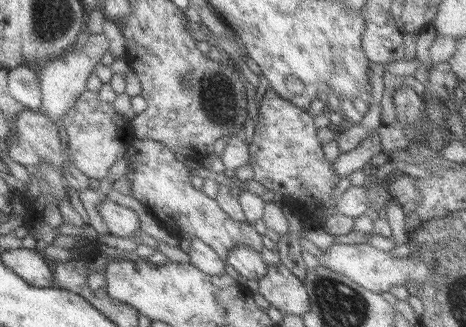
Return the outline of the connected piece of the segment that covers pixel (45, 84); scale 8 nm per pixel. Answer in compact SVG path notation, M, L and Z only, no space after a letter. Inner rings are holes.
M89 34L84 46L76 49L73 45L64 55L50 59L37 73L40 90L39 107L44 109L44 117L50 123L57 124L61 121L66 109L70 109L74 100L86 89L86 79L90 73L94 73L94 67L100 62L100 57L109 51L108 40L102 34Z

